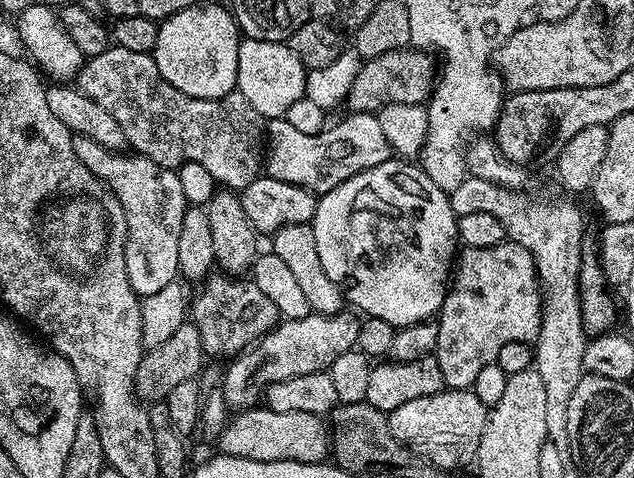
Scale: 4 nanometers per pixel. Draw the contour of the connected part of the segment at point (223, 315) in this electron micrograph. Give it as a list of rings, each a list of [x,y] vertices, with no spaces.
[[[211,273],[201,280],[198,296],[192,299],[192,322],[198,327],[200,341],[207,356],[237,357],[278,326],[276,304],[256,289],[253,278]]]

